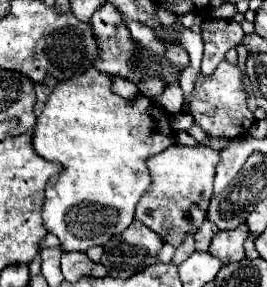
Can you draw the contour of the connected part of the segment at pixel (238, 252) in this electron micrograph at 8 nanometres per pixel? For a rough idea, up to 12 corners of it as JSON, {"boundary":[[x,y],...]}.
{"boundary":[[247,224],[217,232],[209,254],[221,264],[245,258]]}

